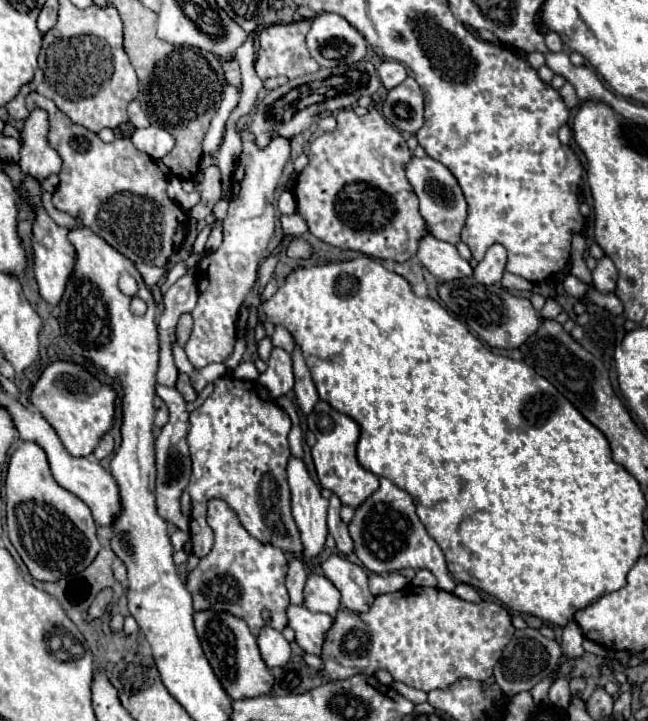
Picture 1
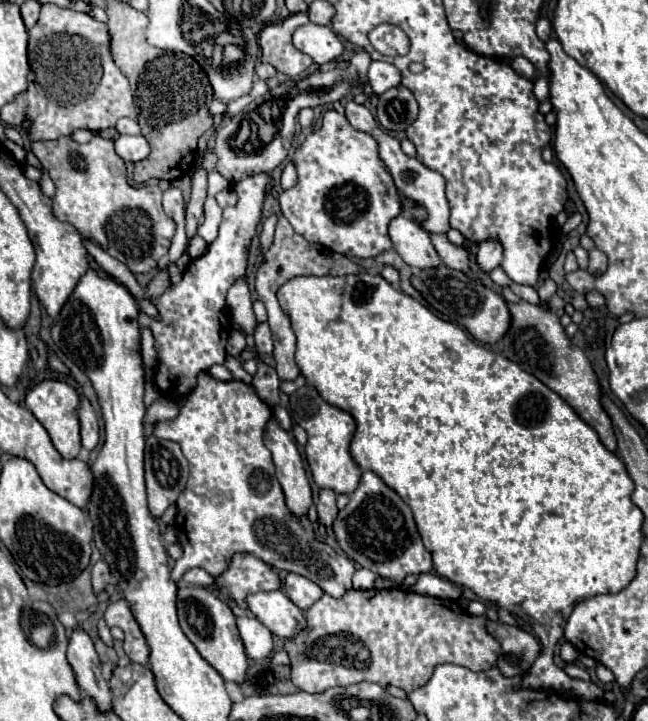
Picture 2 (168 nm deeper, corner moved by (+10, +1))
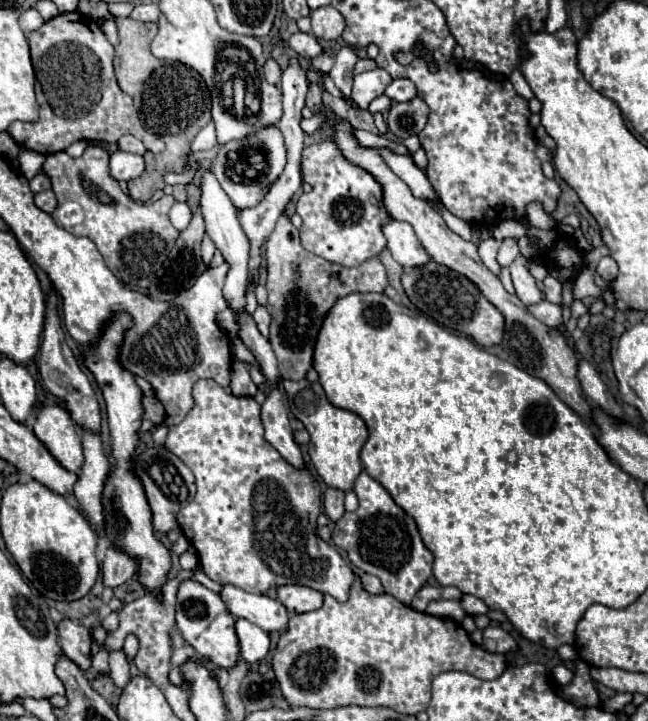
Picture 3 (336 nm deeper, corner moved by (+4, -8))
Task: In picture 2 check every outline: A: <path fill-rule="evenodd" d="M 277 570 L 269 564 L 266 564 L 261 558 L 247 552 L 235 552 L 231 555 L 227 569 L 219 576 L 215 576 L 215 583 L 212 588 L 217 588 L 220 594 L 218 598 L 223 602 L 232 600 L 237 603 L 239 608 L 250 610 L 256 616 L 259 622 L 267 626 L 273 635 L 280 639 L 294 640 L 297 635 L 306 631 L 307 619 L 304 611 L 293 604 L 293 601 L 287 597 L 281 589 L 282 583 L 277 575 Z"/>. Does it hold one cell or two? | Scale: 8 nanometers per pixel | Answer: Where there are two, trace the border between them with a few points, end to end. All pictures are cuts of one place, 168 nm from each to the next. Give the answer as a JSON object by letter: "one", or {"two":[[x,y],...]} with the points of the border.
{"A":{"two":[[279,590],[263,590],[251,593],[246,598],[248,608]]}}

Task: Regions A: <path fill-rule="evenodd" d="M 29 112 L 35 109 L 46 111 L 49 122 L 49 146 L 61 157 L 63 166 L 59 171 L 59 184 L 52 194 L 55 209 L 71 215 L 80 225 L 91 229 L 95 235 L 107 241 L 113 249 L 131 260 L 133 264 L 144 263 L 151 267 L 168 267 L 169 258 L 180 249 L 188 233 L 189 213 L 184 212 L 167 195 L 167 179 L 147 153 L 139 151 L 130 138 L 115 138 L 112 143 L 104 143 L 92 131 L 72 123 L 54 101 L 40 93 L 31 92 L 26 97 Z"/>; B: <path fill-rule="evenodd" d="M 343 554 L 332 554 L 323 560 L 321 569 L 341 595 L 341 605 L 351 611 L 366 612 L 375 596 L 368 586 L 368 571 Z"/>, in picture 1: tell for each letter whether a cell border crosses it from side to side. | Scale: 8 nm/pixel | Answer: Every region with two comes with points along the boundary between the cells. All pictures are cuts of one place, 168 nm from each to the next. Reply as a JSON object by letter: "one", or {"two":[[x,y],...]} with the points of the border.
{"A":"one","B":"one"}

